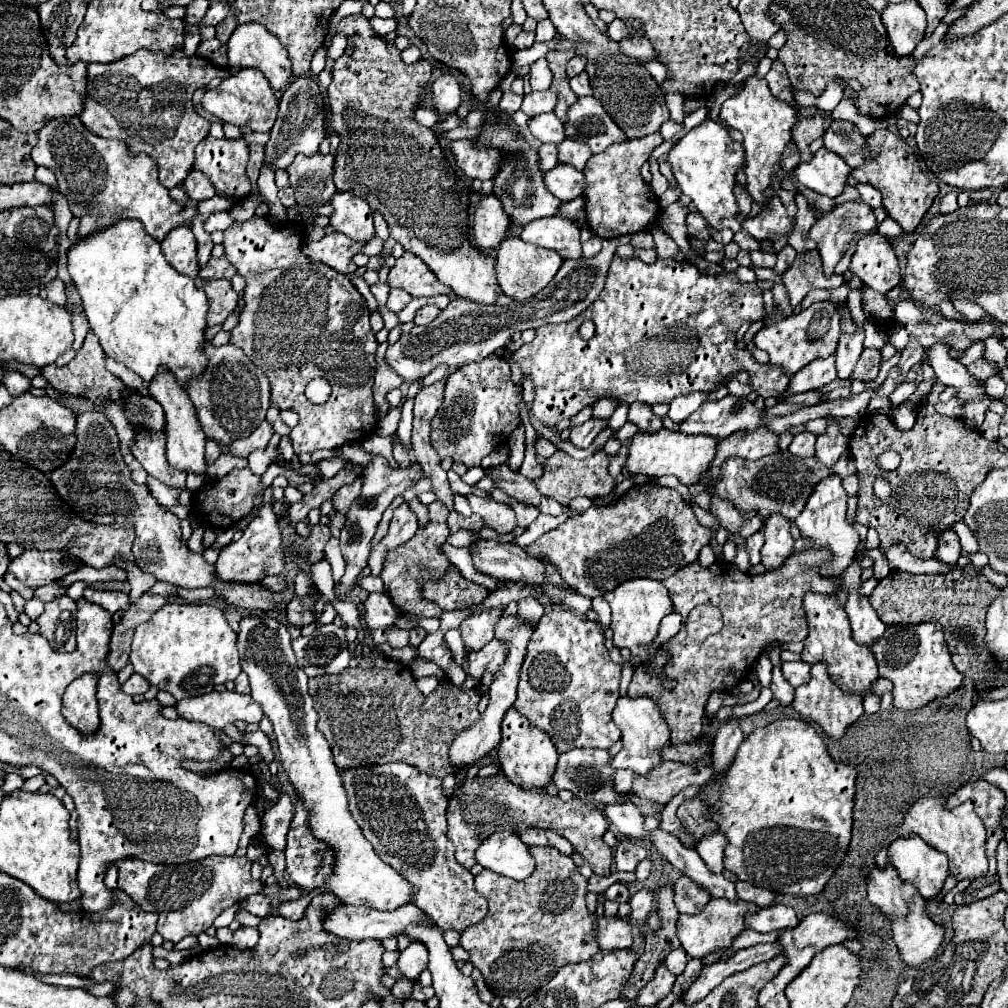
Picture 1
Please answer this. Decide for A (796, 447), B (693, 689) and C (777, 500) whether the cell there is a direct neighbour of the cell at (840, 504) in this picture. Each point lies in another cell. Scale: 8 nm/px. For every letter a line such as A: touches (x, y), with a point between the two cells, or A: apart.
A: apart
B: touches (825, 562)
C: touches (810, 495)

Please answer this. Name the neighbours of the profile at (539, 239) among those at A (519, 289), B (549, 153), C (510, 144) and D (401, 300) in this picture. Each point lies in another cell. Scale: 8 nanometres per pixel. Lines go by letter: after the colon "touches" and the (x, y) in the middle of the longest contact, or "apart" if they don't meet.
A: touches (540, 246)
B: apart
C: touches (538, 218)
D: apart

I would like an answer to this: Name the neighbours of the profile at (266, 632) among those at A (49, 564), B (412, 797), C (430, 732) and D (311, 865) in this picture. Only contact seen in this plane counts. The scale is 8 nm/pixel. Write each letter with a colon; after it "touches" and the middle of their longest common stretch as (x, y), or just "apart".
A: apart
B: touches (372, 844)
C: touches (318, 729)
D: touches (318, 840)

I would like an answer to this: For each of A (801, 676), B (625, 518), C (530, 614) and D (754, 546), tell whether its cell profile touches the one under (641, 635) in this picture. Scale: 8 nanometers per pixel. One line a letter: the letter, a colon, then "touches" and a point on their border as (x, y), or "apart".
A: apart
B: touches (633, 578)
C: apart
D: apart

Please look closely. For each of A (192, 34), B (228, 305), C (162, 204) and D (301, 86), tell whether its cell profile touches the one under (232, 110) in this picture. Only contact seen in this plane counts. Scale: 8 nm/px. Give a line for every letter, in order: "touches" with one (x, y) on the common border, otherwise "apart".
A: apart
B: apart
C: apart
D: touches (276, 117)

